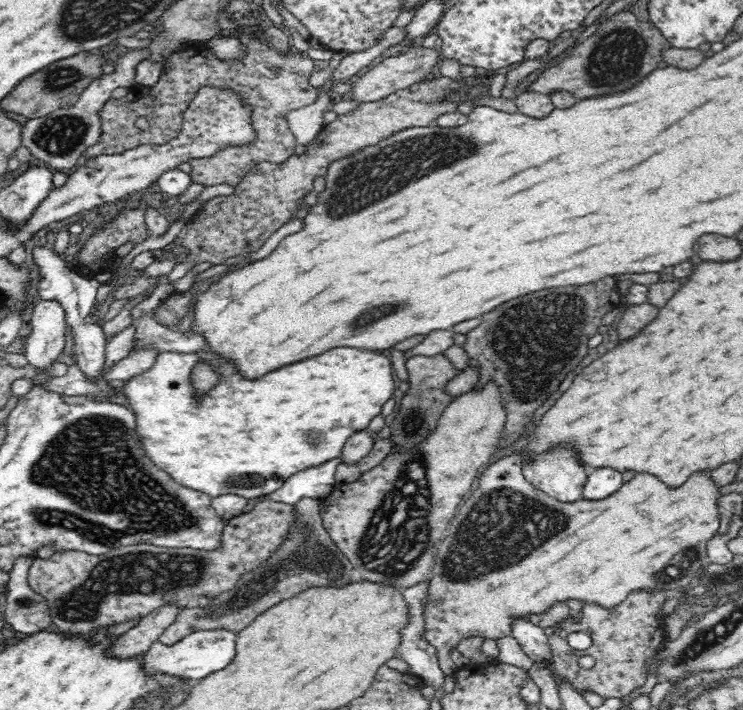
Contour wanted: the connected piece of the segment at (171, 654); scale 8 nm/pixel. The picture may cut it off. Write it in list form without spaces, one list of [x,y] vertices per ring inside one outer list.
[[[224,629],[204,630],[192,632],[182,641],[176,642],[173,646],[166,646],[156,642],[144,653],[142,658],[143,670],[147,676],[158,676],[166,674],[181,680],[198,682],[202,678],[226,669],[236,656],[236,633]]]

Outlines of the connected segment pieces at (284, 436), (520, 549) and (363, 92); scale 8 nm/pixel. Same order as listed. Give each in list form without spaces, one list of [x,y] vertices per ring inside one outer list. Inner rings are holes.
[[[352,348],[328,350],[328,352],[324,352],[316,358],[306,358],[302,362],[294,362],[292,366],[282,366],[280,370],[272,370],[272,374],[264,374],[264,378],[258,378],[258,380],[252,380],[252,382],[248,382],[236,370],[236,366],[232,362],[228,362],[226,358],[220,358],[220,355],[212,353],[212,351],[195,353],[164,351],[156,355],[155,363],[149,369],[136,376],[132,375],[127,381],[122,382],[120,393],[126,398],[126,402],[130,404],[131,410],[133,410],[129,414],[136,419],[135,431],[136,434],[140,434],[140,444],[144,446],[144,454],[154,462],[156,468],[170,474],[170,478],[176,480],[178,484],[188,486],[192,490],[199,490],[201,493],[208,494],[210,498],[224,494],[237,494],[251,499],[257,496],[263,497],[270,492],[274,492],[274,490],[278,490],[287,478],[290,478],[296,472],[300,472],[300,470],[304,470],[304,468],[310,468],[310,466],[316,466],[316,464],[322,464],[326,460],[340,456],[344,442],[350,438],[350,434],[364,430],[370,424],[370,420],[382,412],[382,406],[394,394],[394,376],[392,376],[392,362],[385,355],[380,356],[380,354],[374,354],[374,352],[362,352],[362,350],[352,350]],[[198,360],[205,360],[218,372],[218,384],[212,390],[208,390],[208,394],[202,400],[194,398],[196,389],[192,386],[192,379],[190,379],[192,368],[198,364]]]
[[[518,452],[510,456],[503,457],[495,463],[488,464],[479,476],[474,485],[474,489],[467,496],[468,499],[462,504],[453,516],[451,524],[448,526],[442,546],[437,548],[436,566],[432,570],[432,580],[430,580],[430,598],[424,598],[425,604],[425,632],[423,638],[437,650],[437,661],[443,673],[453,678],[457,674],[458,668],[450,658],[452,648],[457,647],[466,638],[480,636],[485,640],[500,640],[500,638],[512,637],[512,624],[520,618],[527,618],[529,614],[546,614],[555,602],[565,601],[569,598],[580,602],[594,603],[603,608],[614,608],[633,591],[646,589],[646,591],[670,591],[674,593],[679,589],[686,589],[691,586],[691,582],[700,567],[708,565],[711,560],[707,555],[707,542],[718,532],[720,526],[720,508],[716,505],[716,500],[720,496],[718,485],[710,478],[706,472],[692,474],[684,486],[678,486],[676,490],[664,486],[656,476],[652,474],[636,474],[632,480],[624,482],[620,490],[602,500],[580,499],[574,502],[560,502],[546,493],[532,486],[523,475],[522,455]]]
[[[416,42],[400,51],[397,56],[386,57],[385,60],[366,71],[361,77],[355,77],[349,94],[345,98],[352,98],[352,100],[361,103],[372,102],[386,98],[390,93],[397,90],[408,88],[417,82],[431,78],[432,68],[439,67],[442,60],[441,53],[438,51],[435,47],[423,47],[422,44]]]

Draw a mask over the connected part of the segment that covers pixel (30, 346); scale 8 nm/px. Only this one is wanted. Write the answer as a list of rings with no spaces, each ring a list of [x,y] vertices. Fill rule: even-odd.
[[[37,300],[32,310],[30,329],[25,348],[25,356],[30,365],[36,368],[48,368],[54,364],[56,355],[62,353],[64,336],[66,336],[66,311],[56,301]]]

